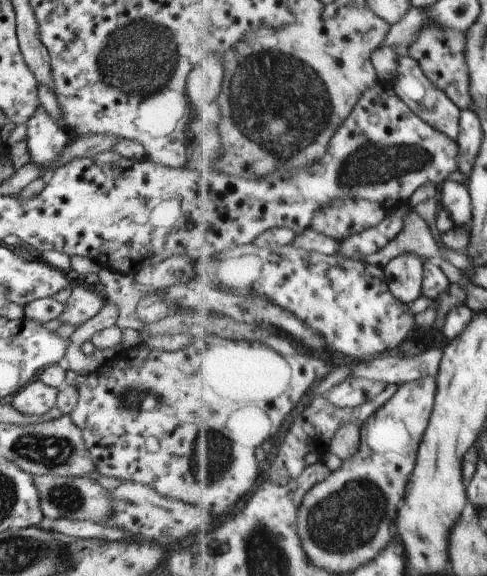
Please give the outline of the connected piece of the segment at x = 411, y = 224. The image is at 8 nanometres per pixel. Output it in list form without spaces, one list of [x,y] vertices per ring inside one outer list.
[[[414,206],[410,207],[409,214],[405,219],[403,230],[386,247],[383,247],[378,253],[371,256],[362,256],[358,259],[362,259],[367,264],[384,267],[392,259],[403,253],[417,253],[425,260],[436,260],[439,257],[443,257],[466,273],[466,269],[471,266],[470,258],[466,255],[466,251],[456,251],[446,246],[440,247],[436,243],[436,239],[434,239],[430,223],[414,209]]]

